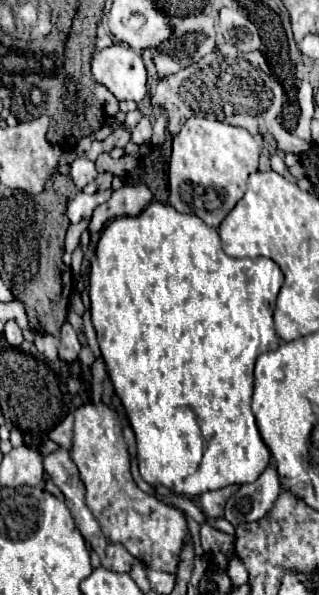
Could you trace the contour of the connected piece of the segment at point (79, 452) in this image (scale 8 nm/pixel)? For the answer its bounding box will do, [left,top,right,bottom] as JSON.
[70,404,190,574]

